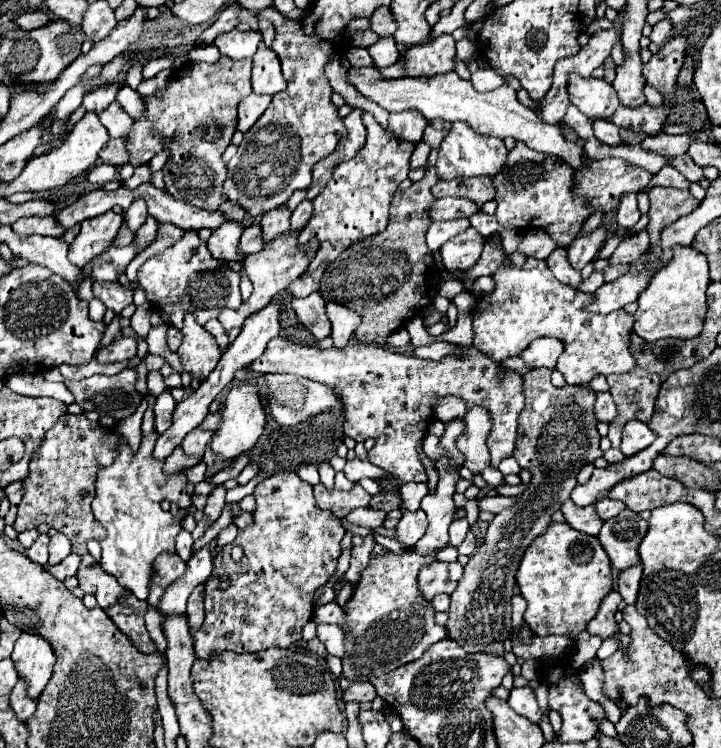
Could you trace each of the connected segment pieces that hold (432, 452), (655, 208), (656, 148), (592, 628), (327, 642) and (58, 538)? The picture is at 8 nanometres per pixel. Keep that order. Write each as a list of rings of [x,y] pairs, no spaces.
[[[428,434],[423,442],[423,450],[426,453],[426,455],[434,462],[434,465],[436,464],[436,460],[443,455],[446,455],[444,450],[440,448],[439,444],[439,438],[435,435]]]
[[[656,186],[650,190],[650,212],[648,212],[648,226],[646,232],[650,236],[650,254],[660,256],[660,232],[674,224],[678,218],[694,212],[698,208],[698,200],[692,198],[688,190],[676,190],[676,188],[662,188]]]
[[[664,132],[660,136],[646,136],[642,140],[644,150],[652,150],[652,152],[666,156],[666,158],[686,154],[688,146],[690,146],[690,140],[686,136],[668,136]]]
[[[616,590],[604,598],[604,604],[600,606],[600,612],[588,624],[588,634],[590,636],[600,636],[602,640],[606,640],[606,638],[616,638],[620,634],[620,628],[614,620],[614,614],[616,614],[620,602],[622,602],[622,596]]]
[[[318,624],[318,640],[326,646],[328,654],[344,656],[344,634],[336,624]]]
[[[60,532],[54,534],[54,536],[50,538],[50,560],[48,560],[48,564],[50,564],[50,566],[60,564],[70,552],[72,552],[70,540],[68,540],[64,534],[60,534]]]

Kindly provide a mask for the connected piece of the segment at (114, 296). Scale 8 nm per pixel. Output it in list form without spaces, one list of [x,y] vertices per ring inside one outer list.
[[[92,282],[94,298],[102,300],[106,308],[120,314],[128,304],[132,304],[132,290],[124,288],[120,282]]]

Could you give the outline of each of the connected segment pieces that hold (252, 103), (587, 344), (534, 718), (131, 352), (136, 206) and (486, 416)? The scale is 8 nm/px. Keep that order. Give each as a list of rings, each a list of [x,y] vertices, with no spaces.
[[[250,94],[246,96],[240,104],[238,104],[238,130],[240,132],[248,132],[254,122],[264,114],[264,110],[270,106],[270,100],[272,96],[260,96],[260,94]]]
[[[528,258],[522,268],[500,266],[492,276],[496,288],[478,300],[472,328],[474,346],[494,362],[518,356],[532,340],[550,336],[564,342],[564,354],[560,356],[556,370],[564,374],[568,384],[586,384],[594,376],[622,374],[636,366],[628,350],[634,324],[632,314],[626,314],[624,310],[612,314],[584,312],[584,304],[592,300],[592,294],[582,294],[576,288],[560,284],[544,260]]]
[[[526,686],[526,688],[514,688],[510,692],[508,704],[510,704],[510,708],[514,712],[518,712],[520,716],[526,716],[534,724],[538,724],[542,720],[542,710],[540,710],[536,694],[534,694],[534,690],[530,686]]]
[[[120,338],[120,340],[114,340],[110,346],[100,348],[96,354],[96,360],[100,364],[110,364],[110,362],[130,360],[134,356],[136,356],[136,340],[134,338]]]
[[[134,200],[132,206],[126,210],[126,220],[128,220],[130,230],[136,232],[146,222],[146,216],[148,216],[148,210],[146,210],[144,200]]]
[[[472,406],[466,416],[466,436],[460,438],[460,450],[466,454],[466,466],[474,476],[478,476],[486,466],[490,466],[490,454],[486,438],[492,430],[492,418],[486,406]]]

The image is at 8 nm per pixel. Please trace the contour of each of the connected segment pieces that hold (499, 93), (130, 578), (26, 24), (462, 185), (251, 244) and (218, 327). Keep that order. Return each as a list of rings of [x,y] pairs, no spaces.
[[[362,66],[362,68],[350,68],[346,80],[368,100],[380,104],[388,112],[402,112],[408,108],[416,108],[424,114],[426,120],[432,118],[444,118],[448,122],[462,120],[470,128],[474,128],[478,134],[484,136],[496,136],[496,138],[508,138],[512,136],[518,142],[524,142],[530,150],[552,154],[564,158],[570,166],[578,168],[584,158],[584,150],[578,144],[568,144],[560,132],[560,124],[544,124],[534,110],[520,104],[516,98],[516,90],[510,86],[500,86],[490,92],[476,92],[468,80],[462,80],[456,72],[446,72],[440,76],[434,76],[432,80],[420,80],[420,78],[382,78],[376,66]]]
[[[158,432],[142,436],[142,444],[136,452],[120,438],[118,456],[110,466],[100,466],[96,474],[96,498],[92,510],[96,520],[108,530],[108,538],[102,542],[102,568],[112,574],[124,588],[136,598],[148,598],[148,582],[152,578],[152,564],[158,554],[174,552],[174,538],[182,530],[180,522],[172,524],[174,516],[160,508],[162,500],[176,502],[178,508],[190,508],[190,494],[186,492],[186,474],[164,474],[162,460],[154,458],[154,444]]]
[[[26,12],[22,14],[20,18],[16,18],[16,26],[22,28],[22,30],[34,30],[34,28],[40,28],[44,24],[48,24],[48,16],[44,12]]]
[[[480,176],[480,178],[454,178],[454,180],[440,180],[434,188],[432,194],[442,198],[442,196],[456,196],[456,198],[468,198],[474,200],[478,206],[482,206],[488,200],[494,200],[496,188],[492,184],[490,176]]]
[[[252,224],[248,228],[244,228],[244,234],[242,234],[242,240],[240,240],[240,250],[242,254],[254,254],[254,252],[260,252],[264,248],[264,234],[262,234],[262,228],[260,224]]]
[[[210,320],[206,326],[204,326],[216,340],[218,340],[218,346],[222,348],[222,350],[226,350],[226,346],[228,346],[228,332],[222,328],[222,324],[218,322],[218,320]]]

